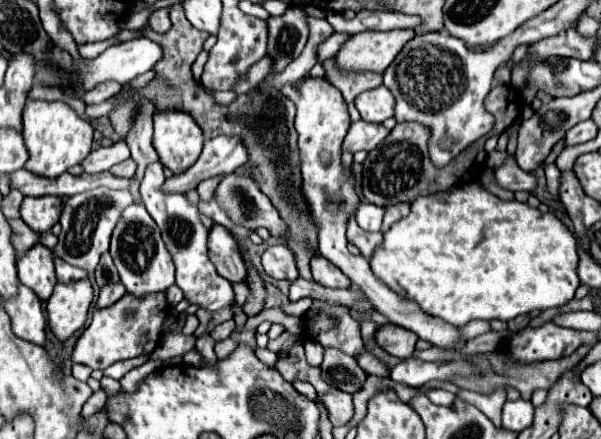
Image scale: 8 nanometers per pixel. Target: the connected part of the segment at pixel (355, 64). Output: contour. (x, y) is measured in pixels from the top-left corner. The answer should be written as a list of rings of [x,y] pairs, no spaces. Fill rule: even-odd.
[[[365,30],[351,34],[335,56],[341,72],[375,72],[383,74],[399,50],[413,38],[413,30]]]

